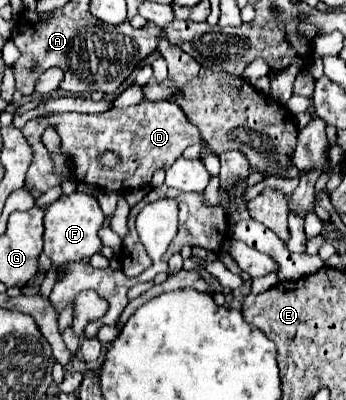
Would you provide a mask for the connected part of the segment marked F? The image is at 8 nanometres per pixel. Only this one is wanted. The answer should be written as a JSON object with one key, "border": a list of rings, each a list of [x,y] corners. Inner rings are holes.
{"border":[[[73,192],[69,196],[59,196],[53,204],[45,208],[45,254],[53,260],[53,264],[63,262],[81,262],[89,260],[93,254],[103,250],[103,242],[99,238],[99,230],[103,228],[105,214],[95,196]]]}

